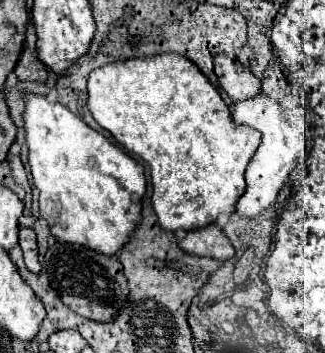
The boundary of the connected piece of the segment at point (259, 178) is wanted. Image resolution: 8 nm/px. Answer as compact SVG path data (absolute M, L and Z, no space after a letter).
M265 93L255 95L253 99L243 99L237 101L233 107L233 119L237 123L249 125L257 131L261 131L263 139L261 145L257 147L253 159L247 165L247 191L245 195L239 199L237 203L237 211L243 217L257 217L263 209L269 209L279 193L279 189L285 185L289 173L293 171L299 153L305 149L305 131L307 131L307 123L305 123L305 111L299 107L299 111L287 119L285 109L271 97L267 97Z

